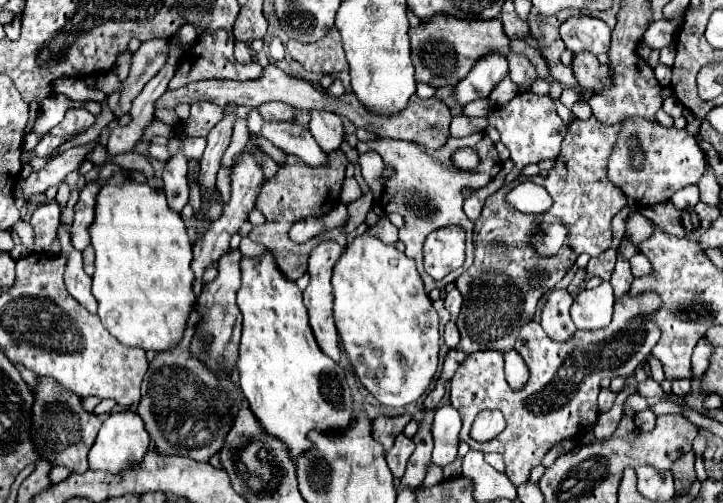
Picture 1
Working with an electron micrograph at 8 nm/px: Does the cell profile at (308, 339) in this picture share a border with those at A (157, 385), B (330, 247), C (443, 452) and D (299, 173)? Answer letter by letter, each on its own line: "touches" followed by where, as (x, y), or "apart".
A: touches (242, 392)
B: touches (313, 333)
C: apart
D: touches (279, 267)

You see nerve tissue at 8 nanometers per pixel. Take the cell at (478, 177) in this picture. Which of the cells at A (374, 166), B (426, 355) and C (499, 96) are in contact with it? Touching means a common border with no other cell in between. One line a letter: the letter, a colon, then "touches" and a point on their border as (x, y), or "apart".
A: touches (378, 155)
B: touches (417, 270)
C: apart

